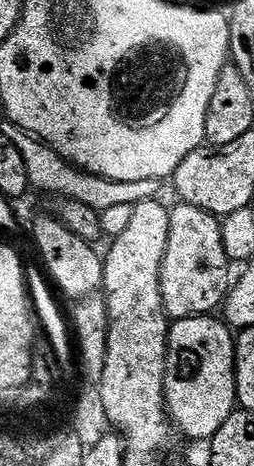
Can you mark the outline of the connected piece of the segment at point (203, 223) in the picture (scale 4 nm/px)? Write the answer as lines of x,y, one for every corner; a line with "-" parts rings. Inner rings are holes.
176,205
170,209
170,238
160,271
162,307
174,319
210,315
232,288
232,262
224,251
222,222
194,206

